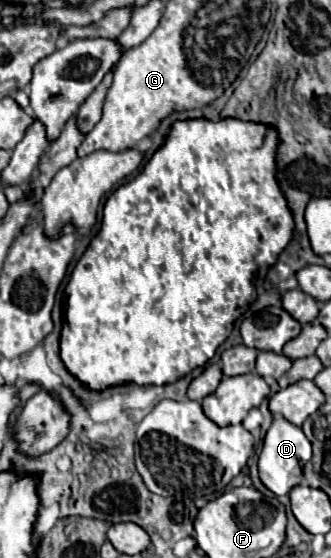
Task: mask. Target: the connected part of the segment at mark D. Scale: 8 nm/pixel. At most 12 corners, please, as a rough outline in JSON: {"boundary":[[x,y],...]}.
{"boundary":[[282,416],[264,438],[260,480],[276,496],[304,482],[306,434]]}

